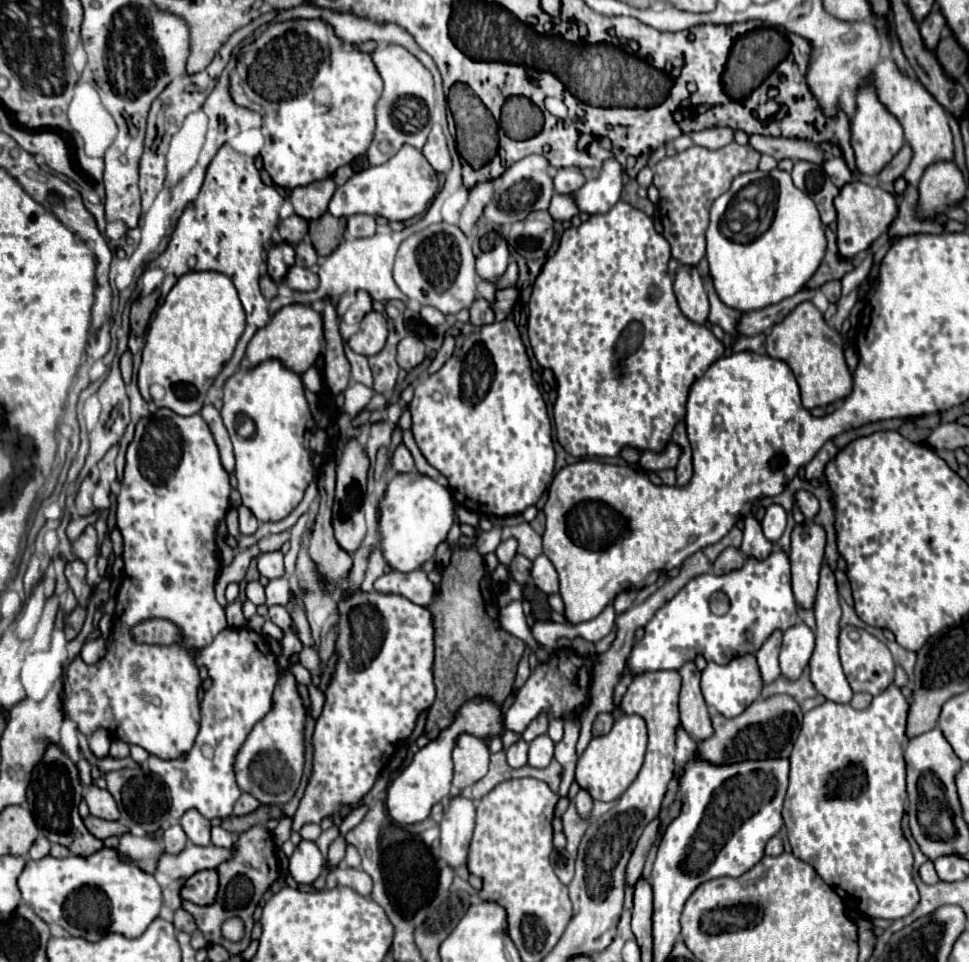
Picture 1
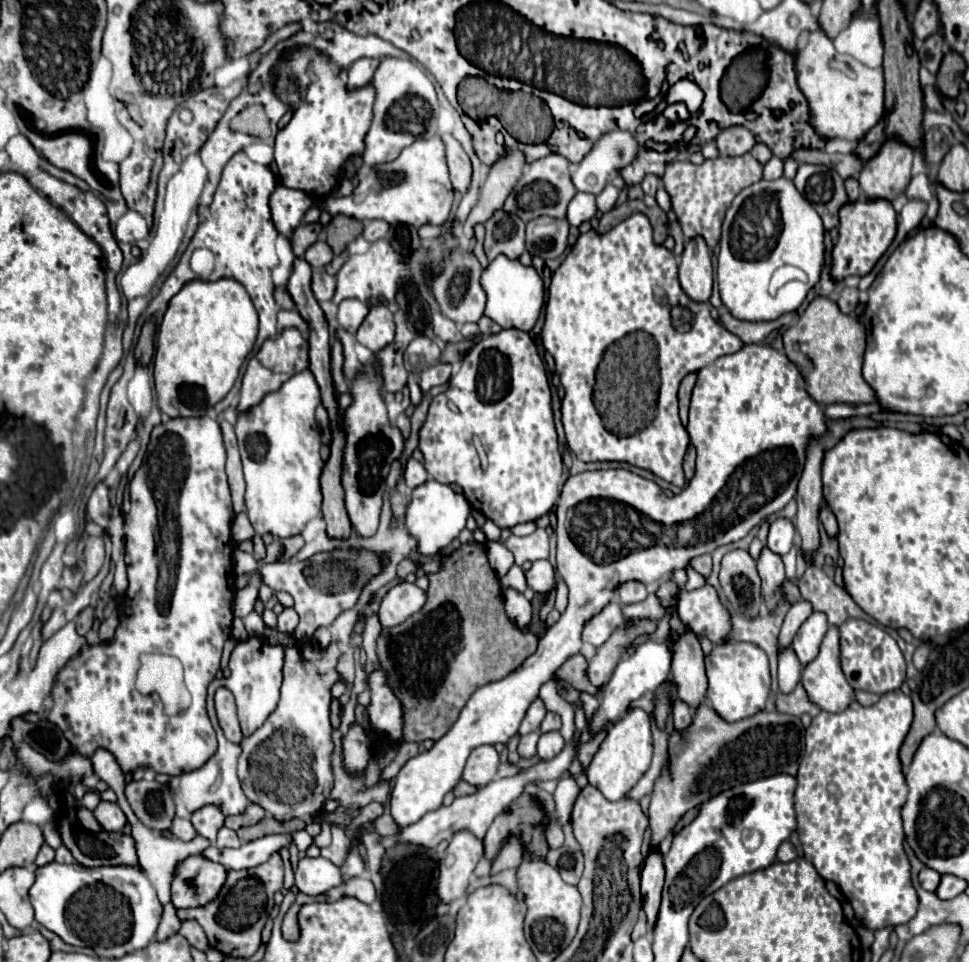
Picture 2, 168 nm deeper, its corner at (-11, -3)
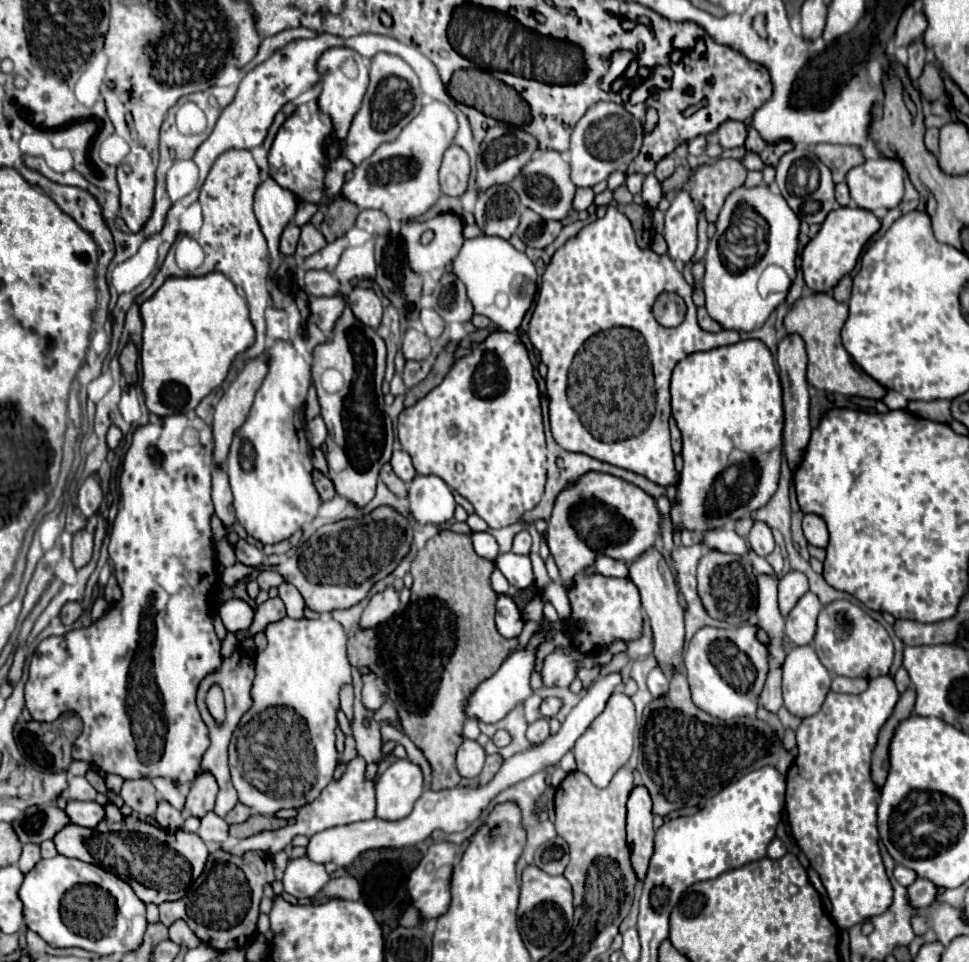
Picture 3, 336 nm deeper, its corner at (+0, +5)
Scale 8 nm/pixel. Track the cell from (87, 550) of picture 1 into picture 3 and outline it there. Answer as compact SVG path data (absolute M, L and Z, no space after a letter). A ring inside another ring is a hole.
M79 530L73 534L73 564L75 568L83 568L91 560L93 552L93 534L87 530Z

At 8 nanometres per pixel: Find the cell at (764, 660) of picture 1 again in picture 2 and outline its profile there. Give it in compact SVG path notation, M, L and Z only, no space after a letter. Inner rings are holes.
M804 598L798 600L798 602L794 602L794 604L790 606L790 610L788 610L786 618L784 618L784 624L782 624L782 628L780 628L780 636L778 636L778 648L780 648L780 650L792 644L794 634L798 632L798 628L802 626L802 622L804 622L812 612L814 612L814 610L812 610L812 604L810 604L808 600L804 600Z

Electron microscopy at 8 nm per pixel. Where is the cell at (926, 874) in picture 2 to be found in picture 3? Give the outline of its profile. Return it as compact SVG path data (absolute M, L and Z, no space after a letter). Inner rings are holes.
M901 864L895 866L893 876L895 876L897 882L903 884L903 886L911 886L911 884L917 880L917 874L915 874L911 868L905 868L905 866L901 866Z

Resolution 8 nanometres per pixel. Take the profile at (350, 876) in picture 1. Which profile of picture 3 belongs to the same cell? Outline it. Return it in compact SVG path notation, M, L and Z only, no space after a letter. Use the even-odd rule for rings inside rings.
M353 876L331 878L319 896L321 898L329 896L329 898L343 898L343 900L359 900L361 898L361 886Z

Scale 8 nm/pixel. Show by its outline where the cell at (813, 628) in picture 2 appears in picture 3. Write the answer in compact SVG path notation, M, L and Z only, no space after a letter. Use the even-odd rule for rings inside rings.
M807 592L795 608L785 618L785 636L793 646L807 646L813 642L817 632L817 616L821 612L821 602L815 594Z

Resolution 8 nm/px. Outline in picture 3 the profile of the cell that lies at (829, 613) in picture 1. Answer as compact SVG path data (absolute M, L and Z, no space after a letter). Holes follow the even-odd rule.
M813 646L793 648L787 654L787 660L783 662L783 700L785 700L787 710L799 718L813 716L821 710L829 690L831 690L831 674L821 664Z

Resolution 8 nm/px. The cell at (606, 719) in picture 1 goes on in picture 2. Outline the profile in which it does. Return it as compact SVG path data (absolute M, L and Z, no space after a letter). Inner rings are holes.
M600 732L594 740L590 740L588 744L584 744L582 748L580 748L580 754L578 754L578 760L580 760L580 764L586 768L588 764L590 764L590 760L592 760L592 756L594 756L594 752L598 750L598 746L600 746L600 742L604 740L604 736L606 736L606 732Z

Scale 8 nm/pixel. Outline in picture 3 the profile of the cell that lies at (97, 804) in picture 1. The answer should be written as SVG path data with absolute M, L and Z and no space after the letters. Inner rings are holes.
M71 800L65 808L67 816L71 816L73 824L85 826L85 828L95 828L103 818L105 818L105 808L97 802L79 802Z

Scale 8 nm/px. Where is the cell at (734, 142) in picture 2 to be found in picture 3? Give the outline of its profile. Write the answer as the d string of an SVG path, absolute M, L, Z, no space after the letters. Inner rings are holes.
M727 120L717 128L717 136L719 136L719 144L723 150L729 148L737 148L745 144L747 138L747 128L743 126L743 122L735 122L735 120Z

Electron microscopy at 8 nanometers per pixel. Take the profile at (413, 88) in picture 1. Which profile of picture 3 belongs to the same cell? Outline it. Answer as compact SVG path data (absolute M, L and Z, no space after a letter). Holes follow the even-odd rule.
M379 52L371 58L371 68L369 68L369 88L363 96L361 108L357 110L349 134L347 134L347 148L345 156L359 166L365 158L369 158L383 142L395 140L399 132L421 112L421 88L419 88L419 78L415 76L413 68L399 56Z

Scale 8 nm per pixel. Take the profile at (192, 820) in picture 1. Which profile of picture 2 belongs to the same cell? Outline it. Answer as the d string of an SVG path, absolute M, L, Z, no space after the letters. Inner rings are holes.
M208 804L200 810L196 810L192 814L192 824L196 828L196 832L204 838L208 838L210 842L216 840L216 832L224 826L224 814L218 806L214 804Z

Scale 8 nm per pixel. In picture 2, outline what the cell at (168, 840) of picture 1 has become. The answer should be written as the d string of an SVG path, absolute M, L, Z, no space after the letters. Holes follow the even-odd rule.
M174 818L174 824L170 826L170 832L172 832L176 838L186 840L186 842L196 836L196 830L194 830L192 822L190 822L190 820L184 820L184 818Z

